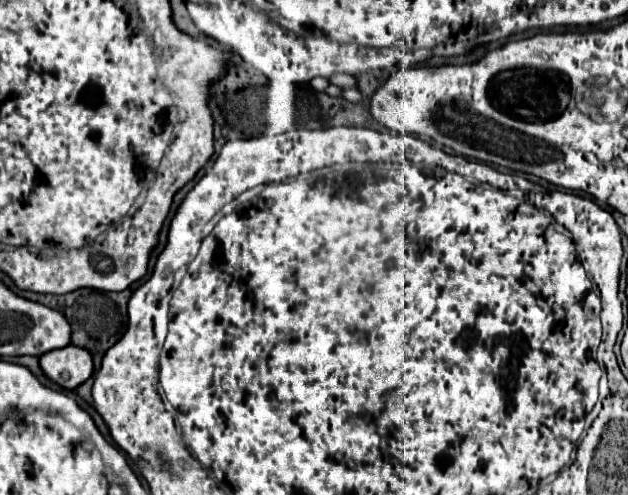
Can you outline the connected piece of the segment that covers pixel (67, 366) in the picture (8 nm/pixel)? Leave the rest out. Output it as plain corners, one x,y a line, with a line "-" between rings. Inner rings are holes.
68,344
66,348
58,348
40,356
42,372
66,390
74,390
92,374
92,356
84,348
76,348

